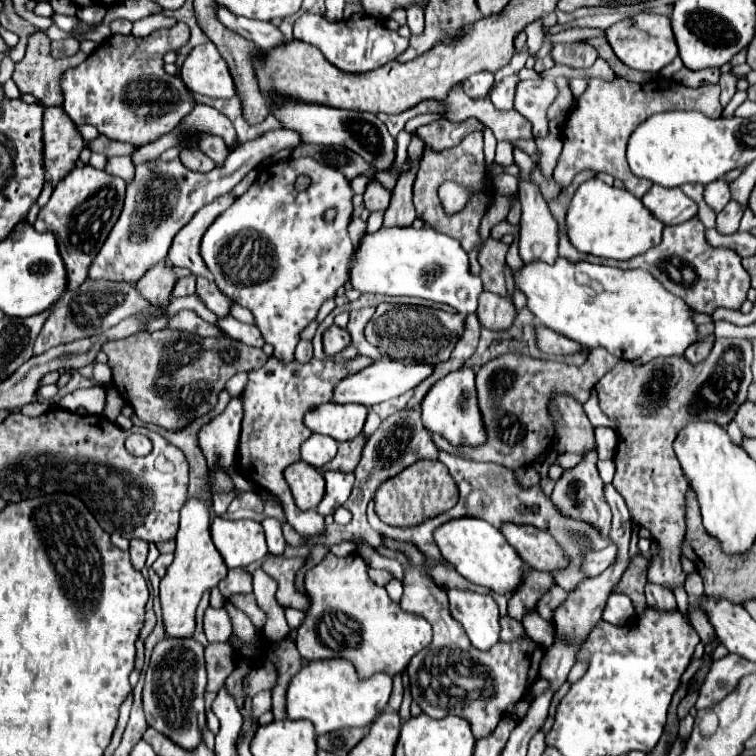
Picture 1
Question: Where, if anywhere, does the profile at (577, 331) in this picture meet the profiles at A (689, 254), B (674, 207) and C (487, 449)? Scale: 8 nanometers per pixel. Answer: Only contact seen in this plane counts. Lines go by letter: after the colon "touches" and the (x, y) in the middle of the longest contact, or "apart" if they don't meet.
A: touches (632, 268)
B: apart
C: touches (607, 350)

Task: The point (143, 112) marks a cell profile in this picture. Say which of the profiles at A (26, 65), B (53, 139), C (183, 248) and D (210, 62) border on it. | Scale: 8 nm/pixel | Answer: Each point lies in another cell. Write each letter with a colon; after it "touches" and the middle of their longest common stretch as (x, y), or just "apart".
A: touches (61, 77)
B: touches (68, 116)
C: apart
D: touches (186, 84)

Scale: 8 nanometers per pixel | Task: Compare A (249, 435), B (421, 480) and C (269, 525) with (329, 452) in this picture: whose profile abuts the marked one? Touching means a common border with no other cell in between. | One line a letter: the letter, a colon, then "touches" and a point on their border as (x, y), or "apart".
A: touches (302, 444)
B: apart
C: apart

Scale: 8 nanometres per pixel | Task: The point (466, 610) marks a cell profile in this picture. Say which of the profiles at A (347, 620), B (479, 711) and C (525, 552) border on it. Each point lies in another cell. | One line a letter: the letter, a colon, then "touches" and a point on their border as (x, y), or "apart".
A: apart
B: touches (464, 628)
C: apart

